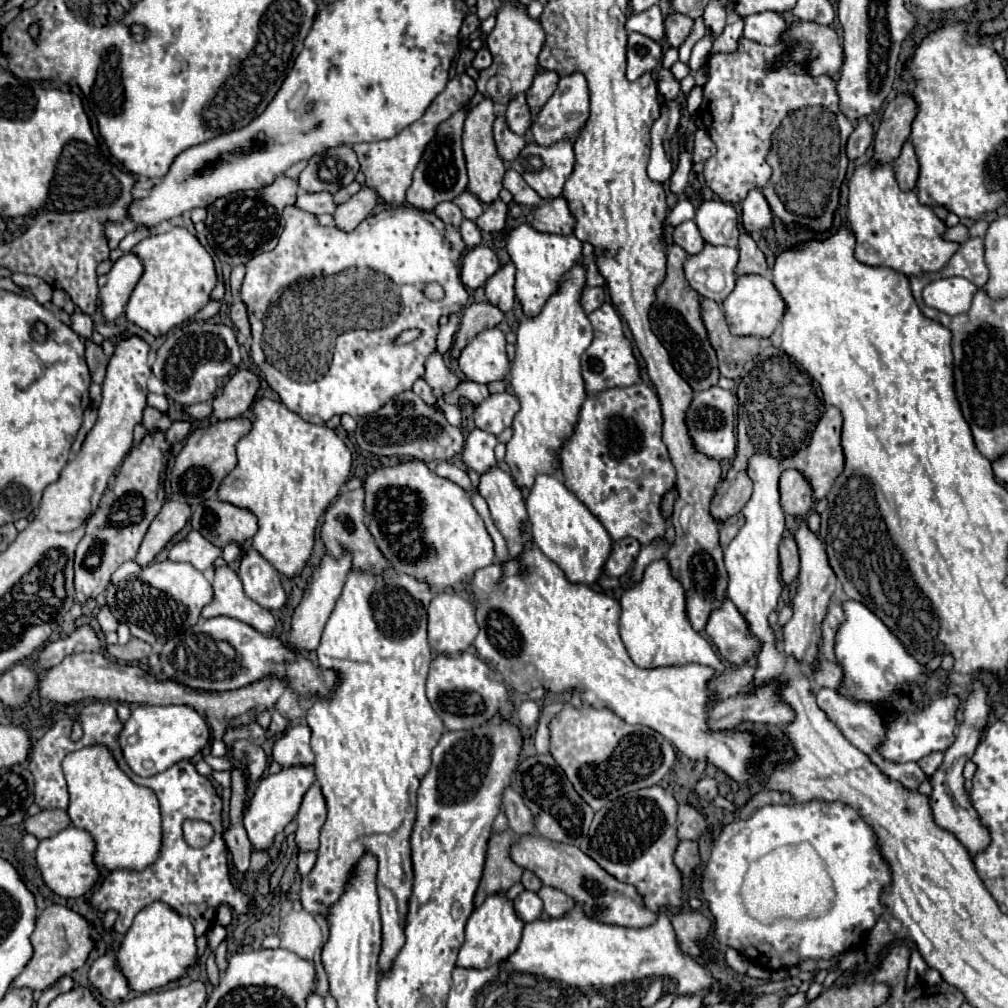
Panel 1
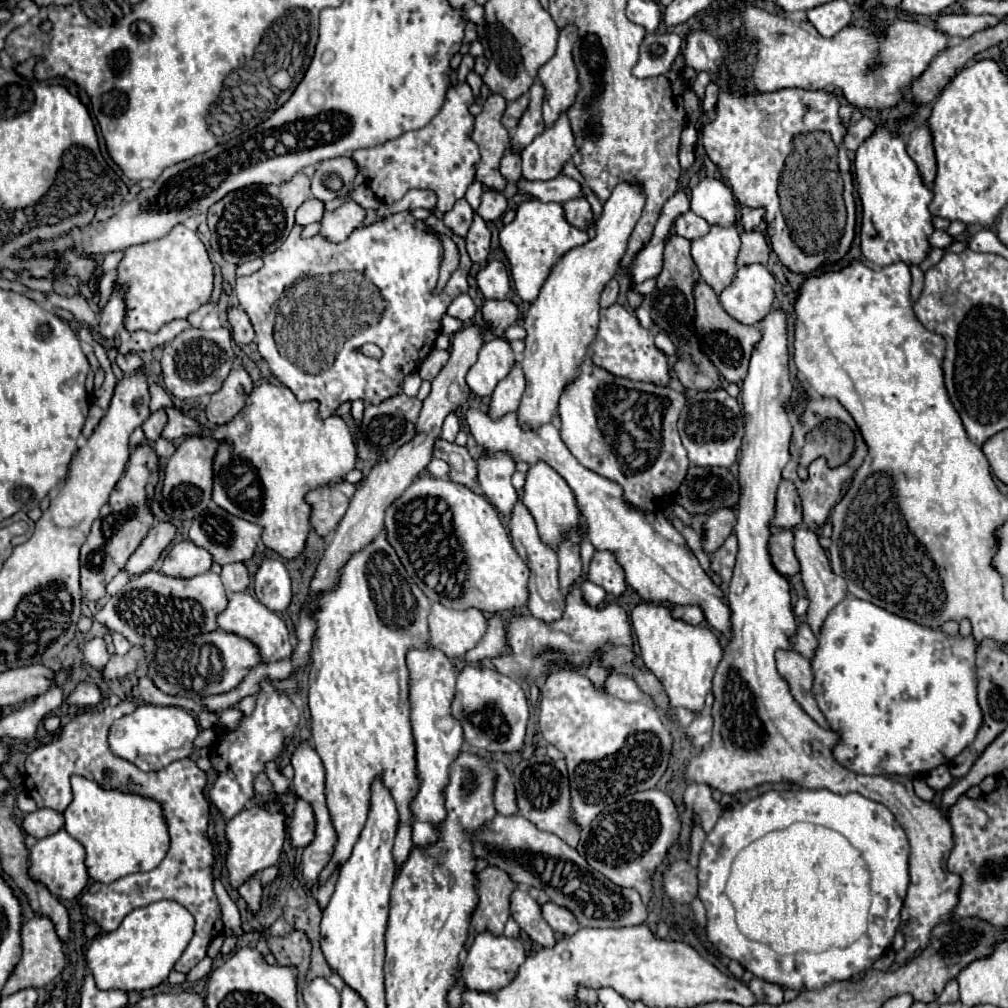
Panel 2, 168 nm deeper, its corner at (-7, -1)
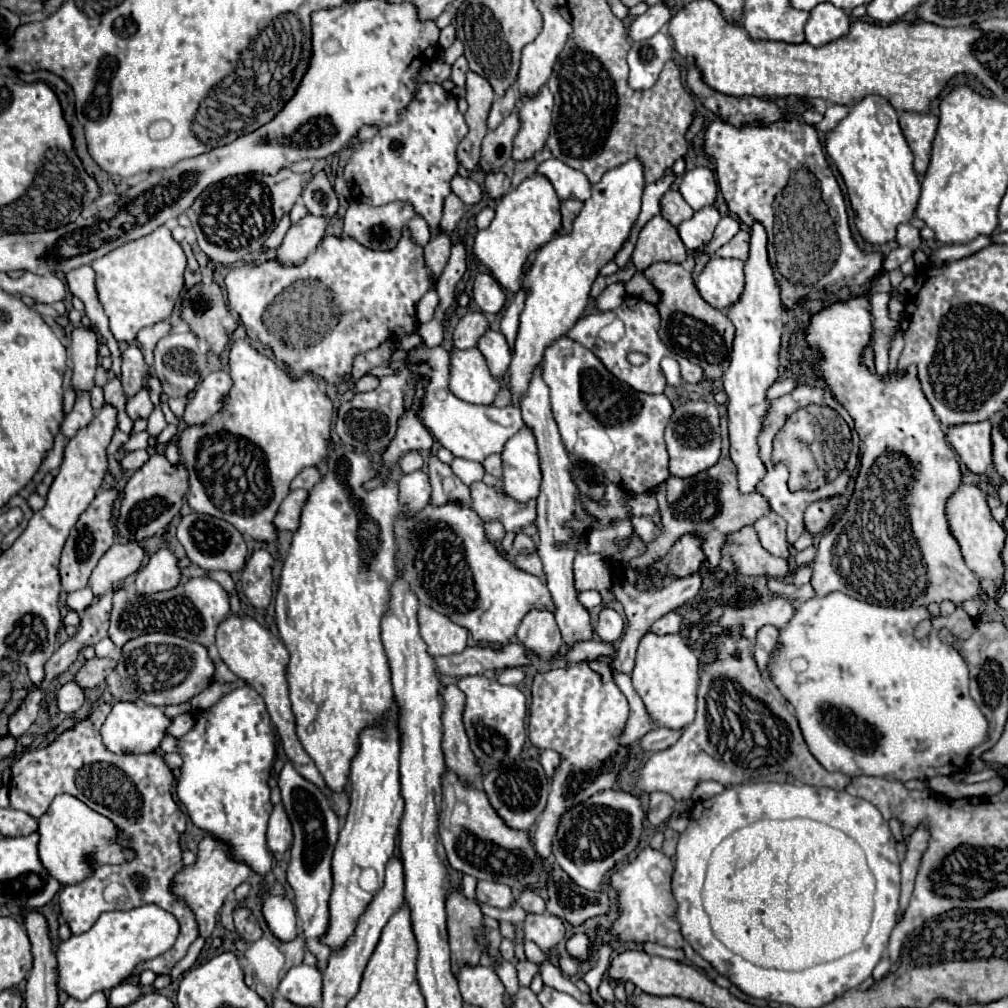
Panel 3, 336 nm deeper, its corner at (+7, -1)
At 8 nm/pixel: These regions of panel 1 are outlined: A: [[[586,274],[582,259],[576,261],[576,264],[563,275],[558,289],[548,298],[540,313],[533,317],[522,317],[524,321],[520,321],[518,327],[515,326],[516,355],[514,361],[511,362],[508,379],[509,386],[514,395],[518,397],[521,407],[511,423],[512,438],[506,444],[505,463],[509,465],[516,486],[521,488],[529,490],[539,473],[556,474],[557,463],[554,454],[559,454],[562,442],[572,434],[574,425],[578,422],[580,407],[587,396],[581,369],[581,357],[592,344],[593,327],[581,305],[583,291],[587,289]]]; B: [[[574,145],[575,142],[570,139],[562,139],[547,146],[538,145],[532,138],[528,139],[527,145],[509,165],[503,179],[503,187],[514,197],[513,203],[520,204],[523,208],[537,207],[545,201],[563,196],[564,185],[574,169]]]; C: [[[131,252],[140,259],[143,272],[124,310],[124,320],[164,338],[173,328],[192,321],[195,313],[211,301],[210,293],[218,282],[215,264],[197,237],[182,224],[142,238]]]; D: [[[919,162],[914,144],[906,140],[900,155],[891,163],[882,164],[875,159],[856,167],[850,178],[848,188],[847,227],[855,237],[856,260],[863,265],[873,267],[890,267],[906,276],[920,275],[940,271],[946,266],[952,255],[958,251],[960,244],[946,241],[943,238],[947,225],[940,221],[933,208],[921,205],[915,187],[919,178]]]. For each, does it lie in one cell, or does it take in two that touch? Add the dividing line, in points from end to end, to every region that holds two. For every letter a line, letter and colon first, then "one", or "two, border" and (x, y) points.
A: one
B: two, border (509, 167), (513, 168), (545, 200)
C: one
D: two, border (891, 163), (897, 183), (904, 190), (914, 190)

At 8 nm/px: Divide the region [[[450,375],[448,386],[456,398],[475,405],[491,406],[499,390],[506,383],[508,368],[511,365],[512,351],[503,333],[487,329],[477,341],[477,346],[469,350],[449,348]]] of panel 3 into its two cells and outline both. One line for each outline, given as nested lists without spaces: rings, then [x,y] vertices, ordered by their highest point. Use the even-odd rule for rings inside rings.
[[[487,329],[481,335],[481,338],[478,339],[476,347],[485,357],[491,374],[499,379],[507,378],[508,368],[511,365],[512,351],[509,349],[503,333]]]
[[[477,347],[469,350],[449,348],[448,386],[456,398],[475,405],[491,406],[506,383],[491,374],[485,357]]]

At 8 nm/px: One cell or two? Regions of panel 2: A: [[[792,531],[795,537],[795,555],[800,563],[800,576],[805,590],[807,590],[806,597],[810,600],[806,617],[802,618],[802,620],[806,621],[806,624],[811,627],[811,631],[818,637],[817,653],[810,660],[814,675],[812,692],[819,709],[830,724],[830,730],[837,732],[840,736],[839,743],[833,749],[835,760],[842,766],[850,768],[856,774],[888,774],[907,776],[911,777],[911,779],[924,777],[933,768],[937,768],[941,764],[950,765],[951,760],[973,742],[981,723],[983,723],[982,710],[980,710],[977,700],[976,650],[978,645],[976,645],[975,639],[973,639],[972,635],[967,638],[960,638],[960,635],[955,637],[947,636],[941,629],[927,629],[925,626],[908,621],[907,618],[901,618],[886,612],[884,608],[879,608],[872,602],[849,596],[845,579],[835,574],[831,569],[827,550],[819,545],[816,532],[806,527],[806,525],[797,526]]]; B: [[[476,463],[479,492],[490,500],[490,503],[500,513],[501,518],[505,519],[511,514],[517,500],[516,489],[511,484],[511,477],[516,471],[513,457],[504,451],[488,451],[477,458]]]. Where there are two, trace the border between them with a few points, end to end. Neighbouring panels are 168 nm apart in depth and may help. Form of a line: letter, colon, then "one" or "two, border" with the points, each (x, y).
A: two, border (848, 596), (826, 616), (817, 636)
B: one

